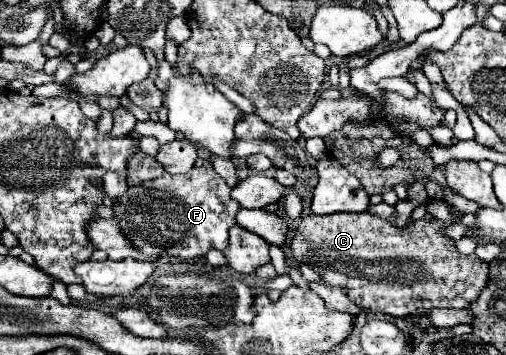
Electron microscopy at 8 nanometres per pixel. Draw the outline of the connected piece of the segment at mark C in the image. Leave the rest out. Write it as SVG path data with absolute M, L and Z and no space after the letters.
M334 213L334 215L326 215L326 217L316 217L316 215L308 215L308 217L302 217L300 221L302 225L296 229L294 233L294 261L296 265L310 265L318 275L320 275L320 281L328 287L342 287L346 291L346 295L350 295L350 299L360 307L360 309L366 309L366 311L380 311L384 315L390 315L390 317L408 317L412 315L414 311L422 311L426 313L428 309L432 307L452 307L452 309L466 309L474 299L478 299L480 295L480 289L486 285L486 271L488 271L488 263L484 263L482 259L478 259L476 255L460 255L454 247L454 241L450 237L444 237L440 235L440 227L446 225L442 221L414 221L412 225L406 225L406 227L394 227L390 225L386 219L382 217L376 217L376 215L370 215L370 213Z

